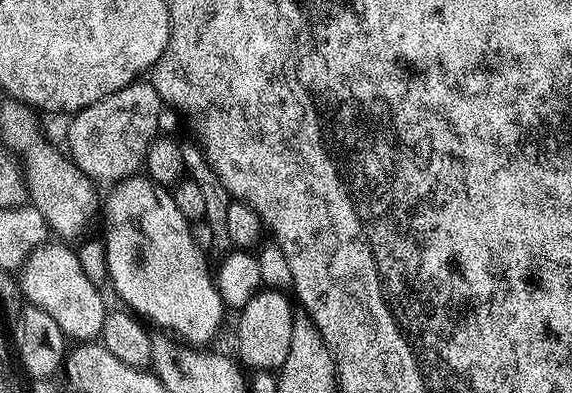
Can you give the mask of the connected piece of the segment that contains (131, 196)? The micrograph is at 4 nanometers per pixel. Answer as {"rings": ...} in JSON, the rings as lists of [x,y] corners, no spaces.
{"rings":[[[148,177],[124,178],[113,183],[111,190],[114,191],[111,192],[108,202],[106,234],[104,233],[109,285],[114,285],[115,292],[122,297],[121,305],[129,308],[151,327],[159,326],[162,329],[159,331],[173,336],[187,347],[205,347],[205,342],[210,342],[217,336],[228,307],[218,290],[212,266],[206,263],[206,254],[198,247],[198,242],[190,231],[191,223],[180,212],[180,208],[176,208],[173,193]]]}

